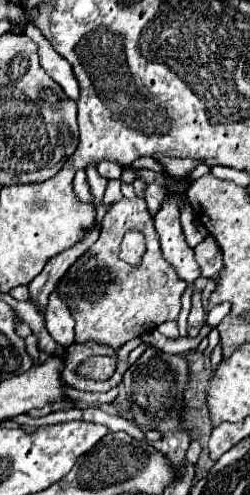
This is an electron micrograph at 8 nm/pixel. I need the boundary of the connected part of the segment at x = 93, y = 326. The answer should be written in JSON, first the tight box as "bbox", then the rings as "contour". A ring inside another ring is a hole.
{"bbox":[57,199,187,349],"contour":[[[123,199],[107,209],[99,239],[63,275],[57,291],[69,305],[75,319],[75,341],[101,341],[117,349],[123,343],[155,329],[159,323],[177,319],[185,287],[187,283],[177,275],[177,271],[173,271],[173,265],[163,259],[153,217],[149,215],[145,201]],[[135,229],[145,235],[147,249],[141,263],[137,263],[137,267],[129,267],[129,263],[119,257],[119,245],[123,235]]]}

